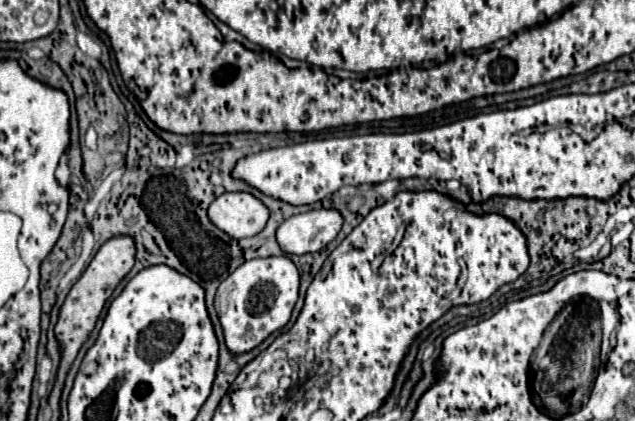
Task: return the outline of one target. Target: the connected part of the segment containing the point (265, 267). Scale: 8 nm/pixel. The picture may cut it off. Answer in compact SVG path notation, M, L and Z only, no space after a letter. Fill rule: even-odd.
M289 257L251 259L237 267L217 289L213 307L221 321L229 353L243 355L261 345L271 333L285 327L291 319L299 291L299 271Z

